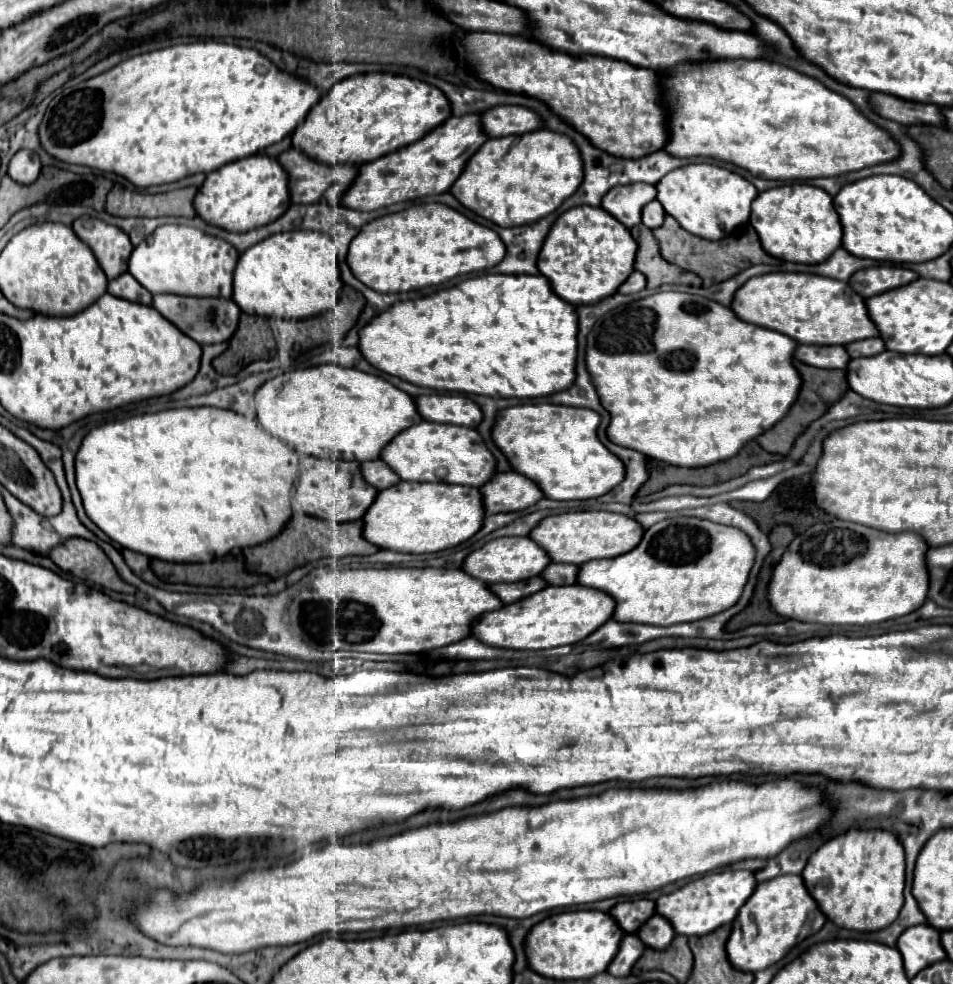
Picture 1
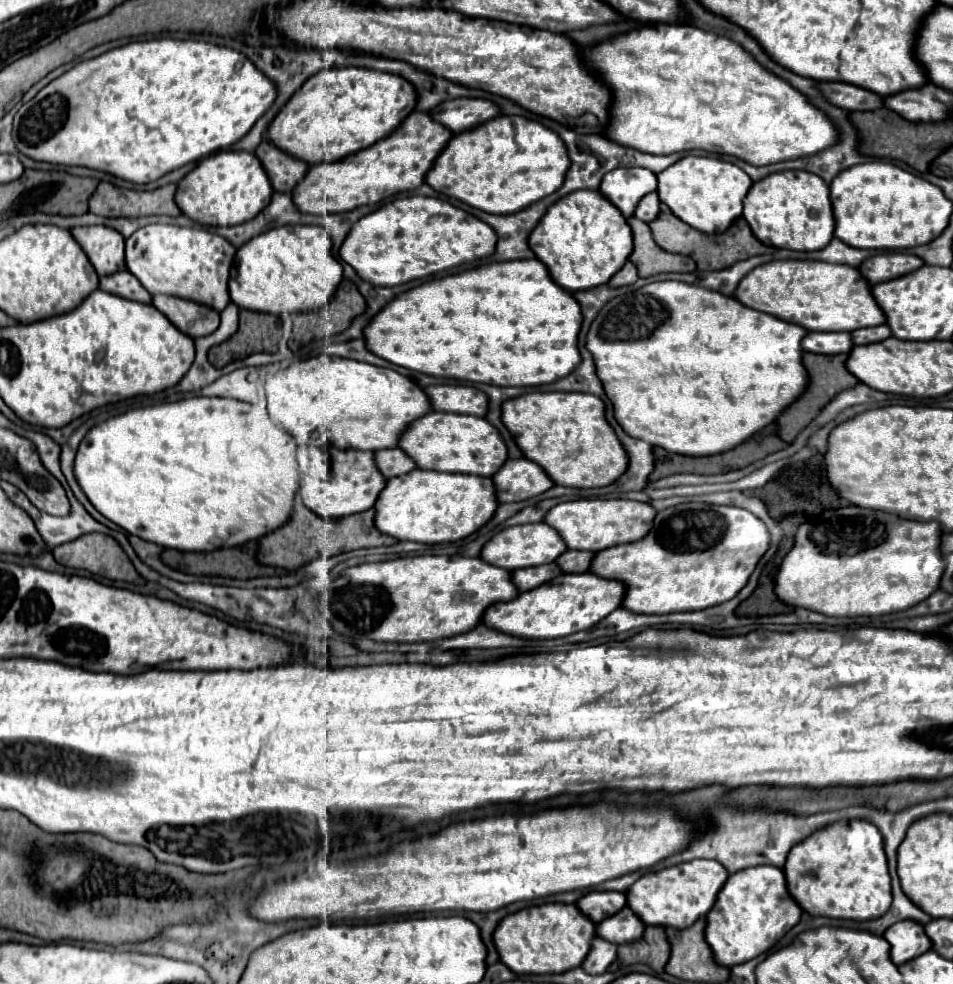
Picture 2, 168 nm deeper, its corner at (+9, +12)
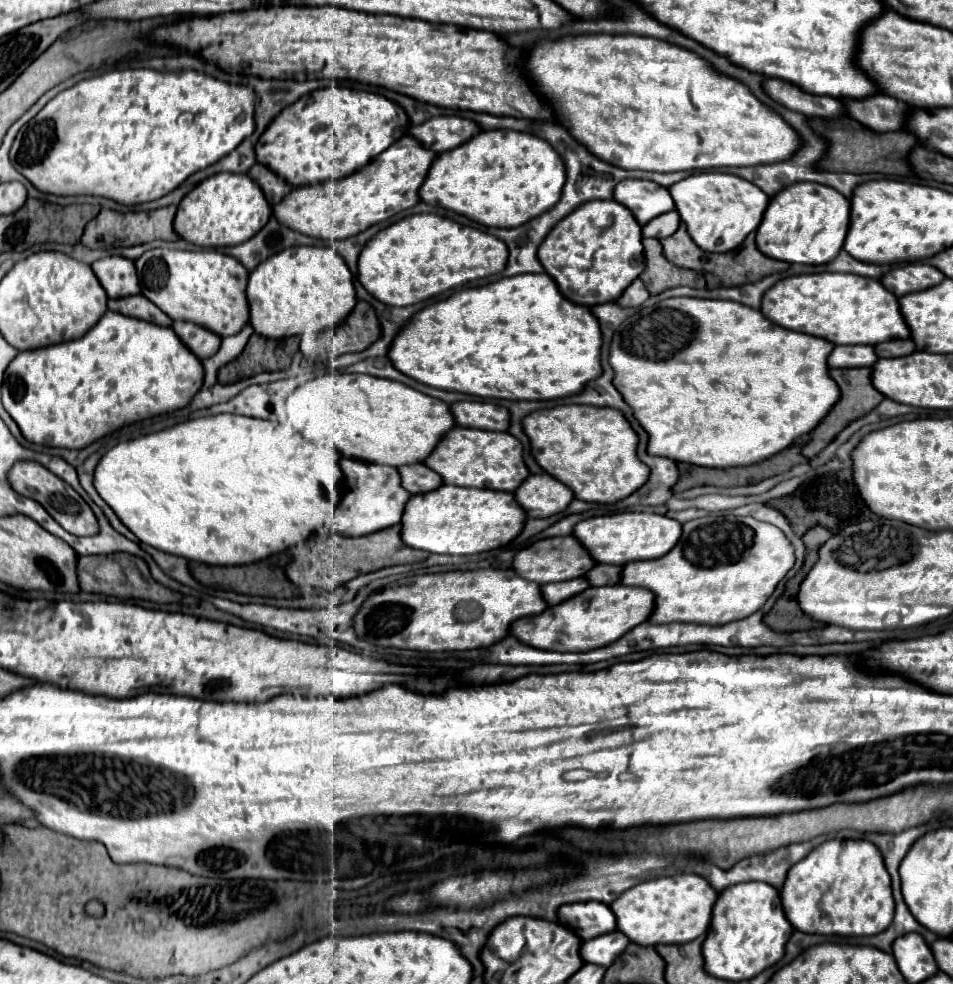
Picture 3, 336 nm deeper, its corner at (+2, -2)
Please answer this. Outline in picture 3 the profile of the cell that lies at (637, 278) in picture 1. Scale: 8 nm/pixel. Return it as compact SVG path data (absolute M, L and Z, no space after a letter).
M637 278L621 296L619 296L619 300L617 300L617 304L621 304L621 306L641 306L645 300L649 298L649 292L647 292L647 288L645 288L645 284Z

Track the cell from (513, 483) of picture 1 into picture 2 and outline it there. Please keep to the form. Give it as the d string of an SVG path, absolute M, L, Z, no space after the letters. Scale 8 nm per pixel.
M520 458L506 460L504 466L492 476L498 502L520 502L534 498L554 486L550 476L538 464Z

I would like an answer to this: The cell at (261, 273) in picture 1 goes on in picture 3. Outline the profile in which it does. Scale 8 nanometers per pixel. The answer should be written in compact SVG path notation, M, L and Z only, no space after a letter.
M297 246L273 254L249 274L247 300L255 332L279 340L339 326L353 310L357 296L353 274L337 252L321 246Z

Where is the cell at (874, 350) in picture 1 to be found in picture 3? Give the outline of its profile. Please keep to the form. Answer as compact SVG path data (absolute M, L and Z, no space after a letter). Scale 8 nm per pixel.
M911 338L907 340L887 340L875 346L875 352L879 358L895 358L895 356L907 356L915 352L915 342Z

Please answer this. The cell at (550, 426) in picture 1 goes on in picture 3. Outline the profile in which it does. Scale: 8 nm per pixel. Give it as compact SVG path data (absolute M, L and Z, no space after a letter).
M577 404L545 408L525 418L523 430L531 440L535 460L567 484L579 500L613 504L637 492L649 478L649 466L637 458L639 436L619 410Z

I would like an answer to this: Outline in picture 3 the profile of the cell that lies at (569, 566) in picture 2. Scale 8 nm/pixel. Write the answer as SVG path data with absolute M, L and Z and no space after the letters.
M597 564L589 576L591 586L609 586L609 584L619 584L621 580L621 566L611 566L611 564Z

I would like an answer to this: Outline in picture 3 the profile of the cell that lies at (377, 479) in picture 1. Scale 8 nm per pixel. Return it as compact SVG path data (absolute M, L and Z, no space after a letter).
M411 464L411 466L401 466L401 482L403 488L409 490L411 494L425 494L431 490L437 490L443 484L443 478L427 468L425 464Z

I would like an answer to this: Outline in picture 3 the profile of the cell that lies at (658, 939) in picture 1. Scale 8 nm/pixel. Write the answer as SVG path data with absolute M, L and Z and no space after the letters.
M609 932L603 936L597 936L595 940L587 940L581 944L581 958L589 964L599 964L603 968L609 968L613 960L627 948L629 940L621 936L621 932Z

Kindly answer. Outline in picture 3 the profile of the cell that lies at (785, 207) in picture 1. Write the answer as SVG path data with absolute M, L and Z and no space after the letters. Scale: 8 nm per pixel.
M797 182L775 194L769 202L769 212L757 228L757 248L775 260L797 264L827 264L843 248L849 230L849 200L831 186L817 182Z

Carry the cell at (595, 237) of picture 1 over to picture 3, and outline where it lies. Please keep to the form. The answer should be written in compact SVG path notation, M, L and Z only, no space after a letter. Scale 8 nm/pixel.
M591 200L549 232L539 248L539 260L565 298L575 304L597 306L615 302L645 270L641 240L641 224L637 224L627 206L615 200Z

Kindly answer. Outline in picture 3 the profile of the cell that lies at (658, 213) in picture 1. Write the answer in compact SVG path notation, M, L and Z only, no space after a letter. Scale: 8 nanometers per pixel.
M673 210L673 212L667 212L667 214L659 216L659 218L653 218L649 224L645 224L643 226L643 236L661 240L661 238L667 238L667 236L675 234L677 228L679 228L679 224L681 224L681 218Z

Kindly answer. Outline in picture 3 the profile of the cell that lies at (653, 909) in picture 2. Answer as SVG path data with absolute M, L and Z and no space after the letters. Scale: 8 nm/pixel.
M675 874L665 878L647 880L623 892L609 904L615 914L617 930L639 946L655 944L685 944L707 932L711 920L711 908L717 900L717 892L697 874Z

